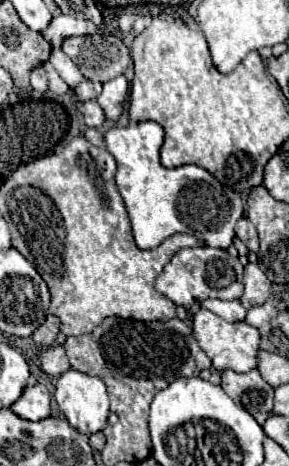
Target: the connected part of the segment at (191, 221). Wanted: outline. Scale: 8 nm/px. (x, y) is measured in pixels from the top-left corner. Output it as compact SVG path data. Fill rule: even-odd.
M142 121L128 127L112 127L104 135L106 149L118 163L116 185L126 203L132 233L140 249L154 249L166 237L186 233L198 237L204 245L228 249L234 239L234 225L242 217L242 199L230 187L224 187L214 175L198 165L166 169L160 163L164 131L154 121Z

